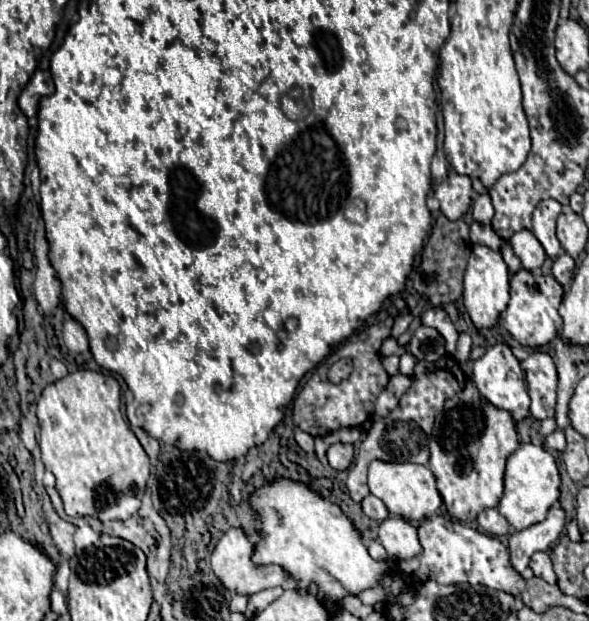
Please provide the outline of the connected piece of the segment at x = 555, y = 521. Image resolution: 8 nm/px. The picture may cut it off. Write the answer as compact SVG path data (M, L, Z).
M552 506L548 510L546 520L520 530L508 536L508 552L510 562L516 572L524 572L528 568L528 560L534 552L546 552L558 540L560 532L566 526L566 514L562 508Z

